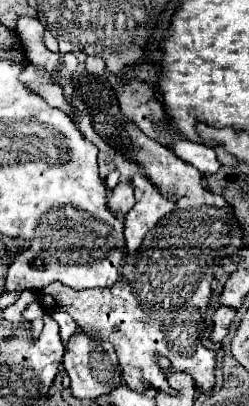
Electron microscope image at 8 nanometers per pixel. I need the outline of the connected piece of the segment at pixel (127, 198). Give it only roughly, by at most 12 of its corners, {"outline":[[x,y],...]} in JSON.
{"outline":[[121,180],[107,196],[107,206],[117,218],[133,208],[133,188]]}

